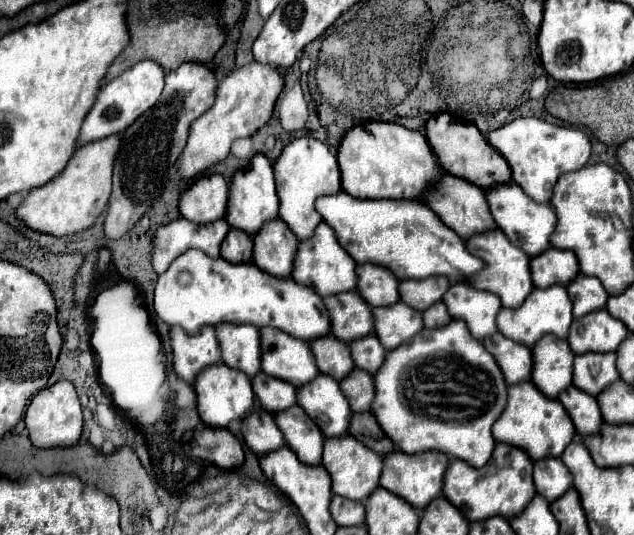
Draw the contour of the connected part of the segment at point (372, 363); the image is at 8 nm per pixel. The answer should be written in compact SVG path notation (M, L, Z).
M375 334L365 336L365 340L353 340L353 344L349 344L349 350L353 352L355 366L369 374L375 374L385 360L385 348L381 348L381 342Z

